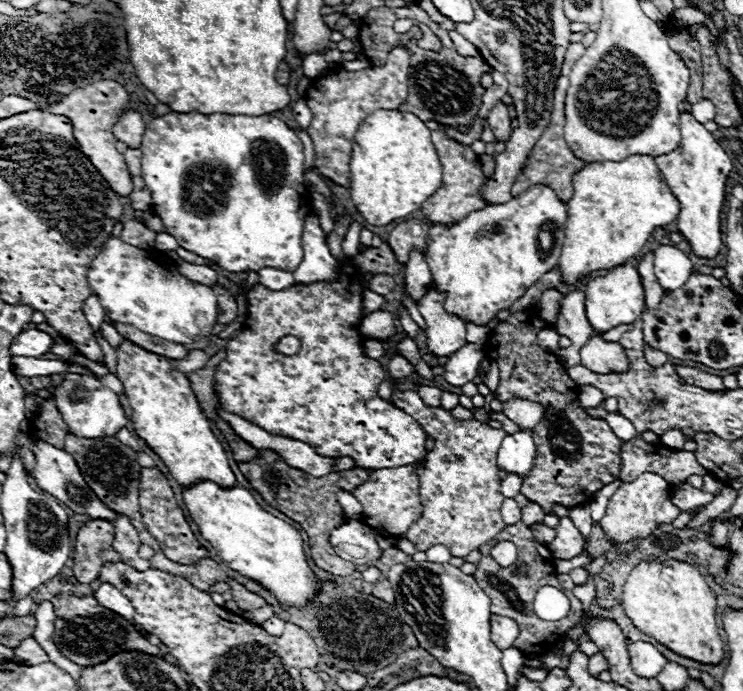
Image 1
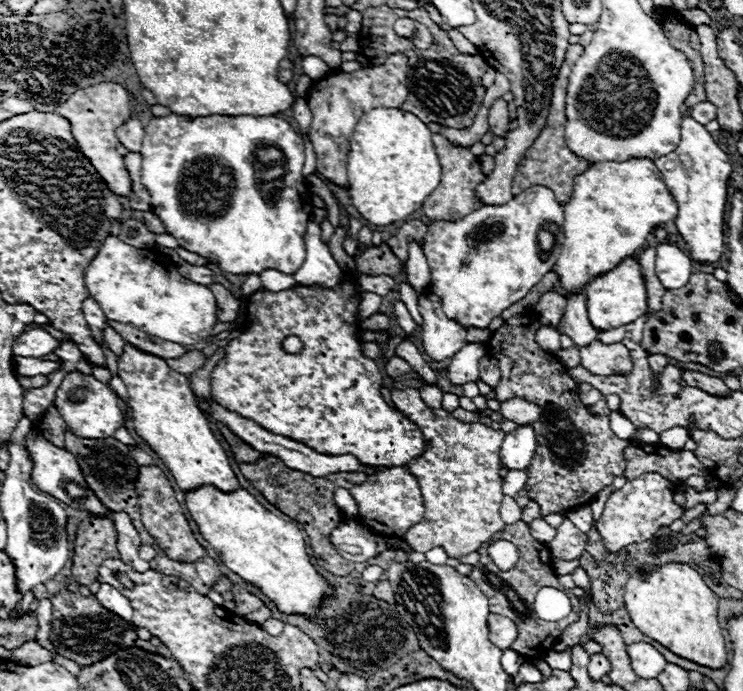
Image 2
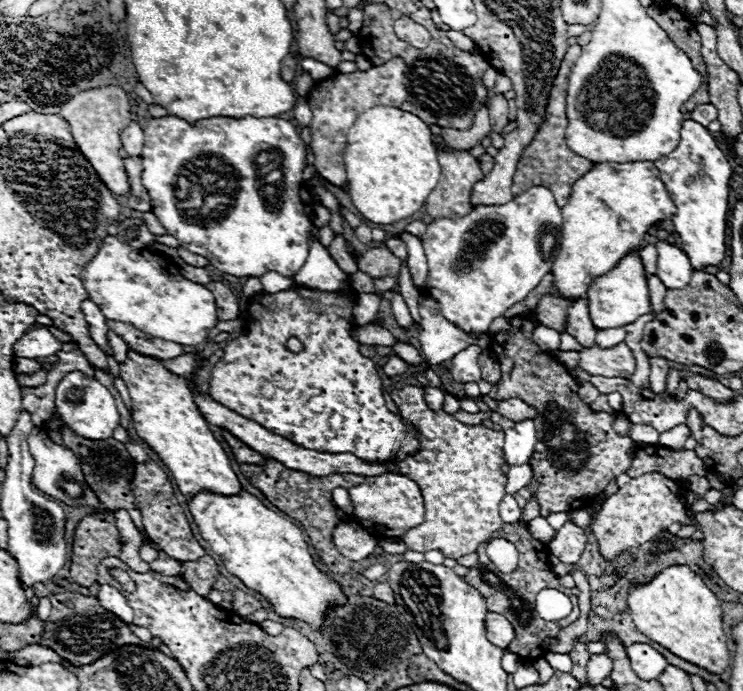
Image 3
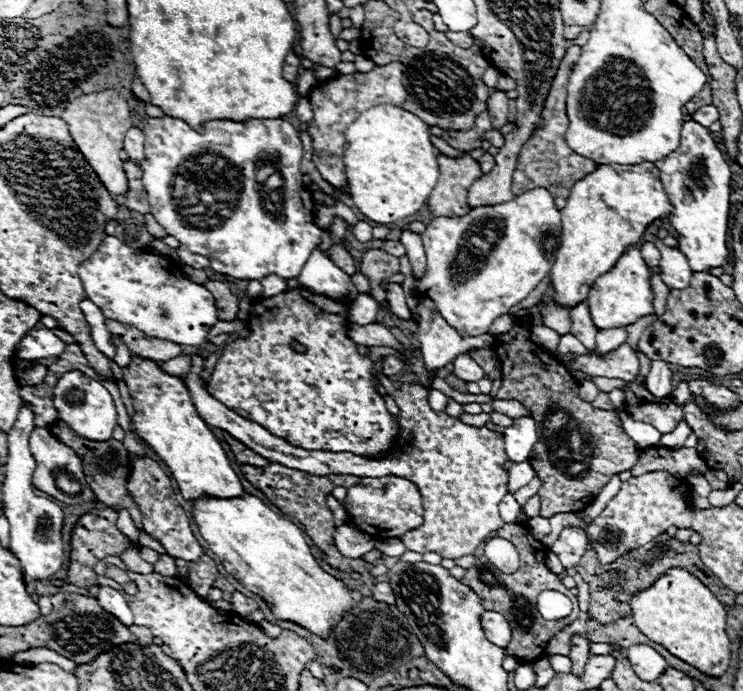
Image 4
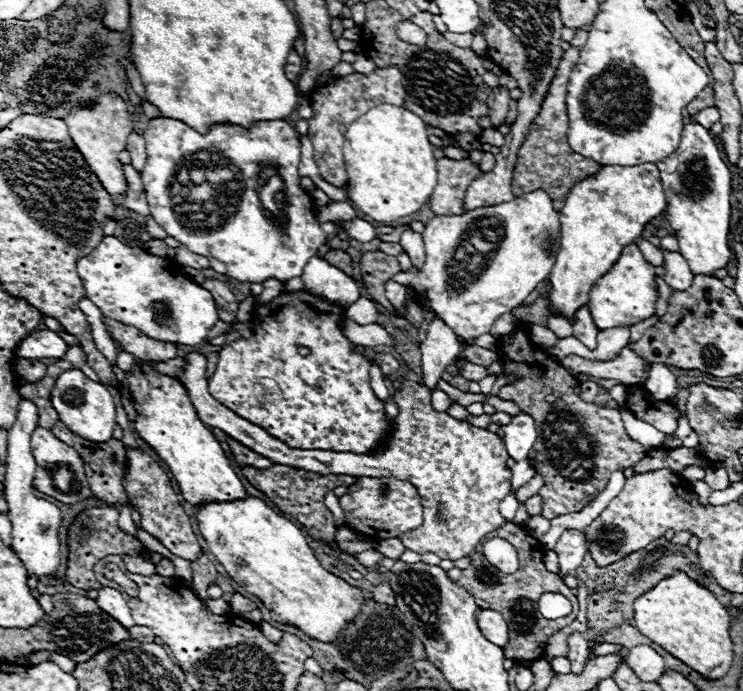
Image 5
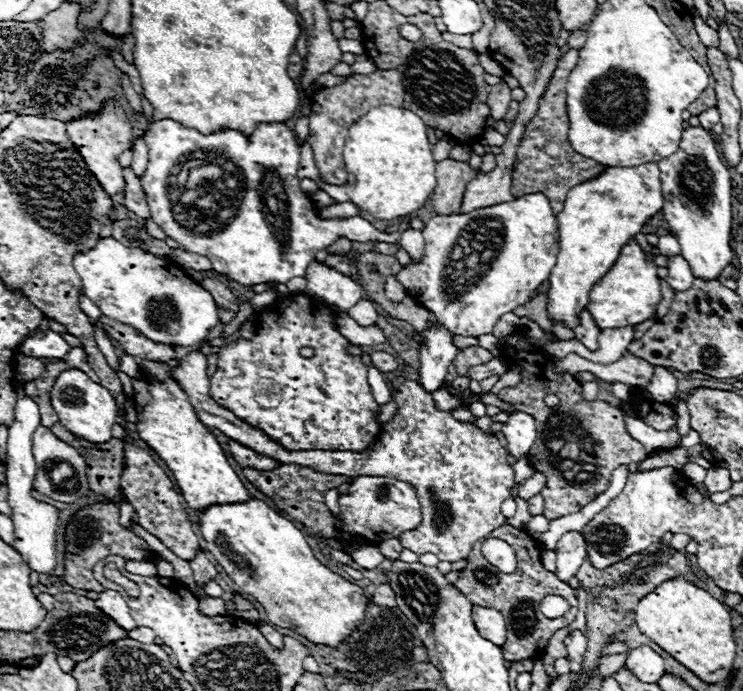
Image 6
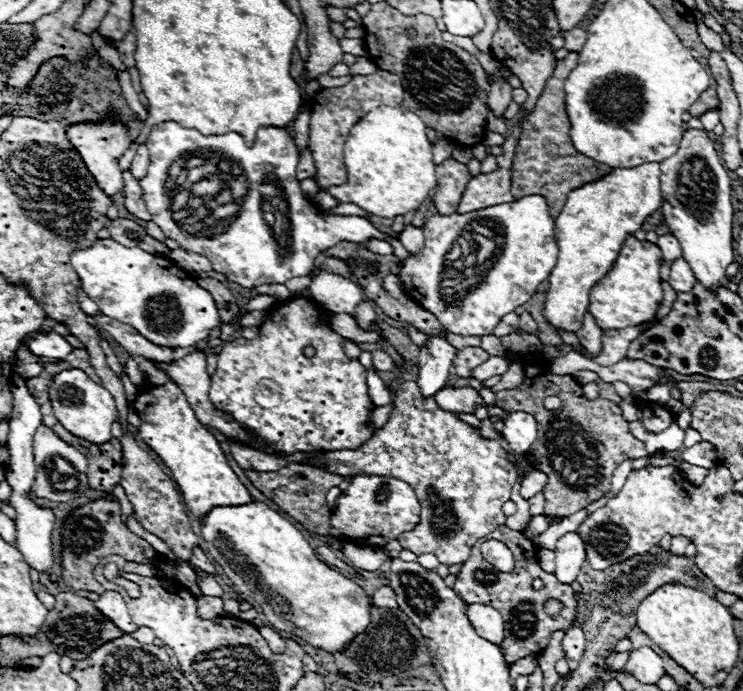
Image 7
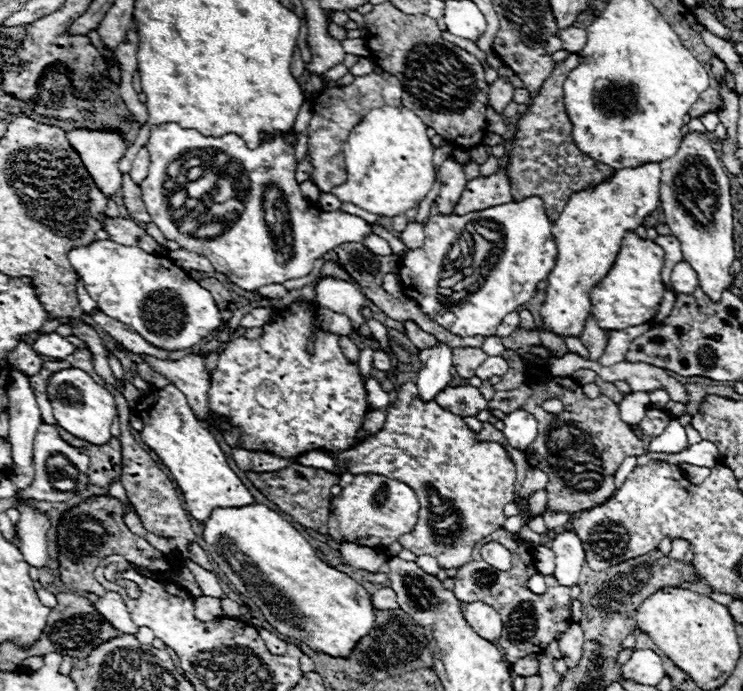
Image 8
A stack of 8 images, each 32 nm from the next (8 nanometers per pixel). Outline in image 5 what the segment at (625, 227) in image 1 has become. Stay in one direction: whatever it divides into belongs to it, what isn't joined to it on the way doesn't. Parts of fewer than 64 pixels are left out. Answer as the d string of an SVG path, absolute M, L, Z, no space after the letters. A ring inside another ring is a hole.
M644 162L638 166L602 166L596 176L576 184L566 198L566 208L560 210L560 250L556 264L550 272L550 310L564 314L574 324L574 312L588 304L588 292L594 282L604 276L620 258L624 246L636 242L644 226L666 210L666 196L660 184L660 172L654 162Z

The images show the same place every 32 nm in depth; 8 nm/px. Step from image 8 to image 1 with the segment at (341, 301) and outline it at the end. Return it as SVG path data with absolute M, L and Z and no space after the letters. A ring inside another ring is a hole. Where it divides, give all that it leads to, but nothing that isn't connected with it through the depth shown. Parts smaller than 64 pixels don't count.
M314 214L308 216L304 226L304 260L300 268L296 268L294 278L298 284L312 284L312 282L336 282L338 278L338 262L330 254L328 244L324 240L324 232L320 222Z

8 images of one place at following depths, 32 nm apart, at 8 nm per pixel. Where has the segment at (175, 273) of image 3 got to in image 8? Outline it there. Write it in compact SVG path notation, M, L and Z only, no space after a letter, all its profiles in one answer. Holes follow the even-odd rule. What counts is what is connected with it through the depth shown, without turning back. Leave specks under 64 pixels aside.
M98 240L68 252L72 268L82 276L98 310L132 326L146 342L160 350L184 350L196 346L212 330L220 328L222 316L212 294L192 280L170 258L148 254L138 246L122 246Z

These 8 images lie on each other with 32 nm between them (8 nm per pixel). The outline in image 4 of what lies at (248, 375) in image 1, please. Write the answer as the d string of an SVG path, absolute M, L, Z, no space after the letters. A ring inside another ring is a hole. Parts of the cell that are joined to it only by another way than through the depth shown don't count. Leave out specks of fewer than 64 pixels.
M306 288L280 292L268 300L254 300L248 320L252 334L224 346L208 380L208 392L226 408L260 424L270 434L284 438L292 446L306 450L352 452L356 456L372 458L384 456L384 452L392 448L398 434L398 424L374 390L374 380L370 374L374 362L368 356L358 354L358 346L346 336L346 322L348 304L314 294ZM292 340L306 346L308 352L296 352L292 348Z

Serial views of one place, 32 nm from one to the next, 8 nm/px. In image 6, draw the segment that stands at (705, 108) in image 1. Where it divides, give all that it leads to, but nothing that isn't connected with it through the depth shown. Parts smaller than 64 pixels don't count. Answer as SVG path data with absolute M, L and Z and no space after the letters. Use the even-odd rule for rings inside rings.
M708 108L704 110L700 116L698 116L700 124L706 128L706 130L712 130L714 124L718 124L718 110L716 108Z

